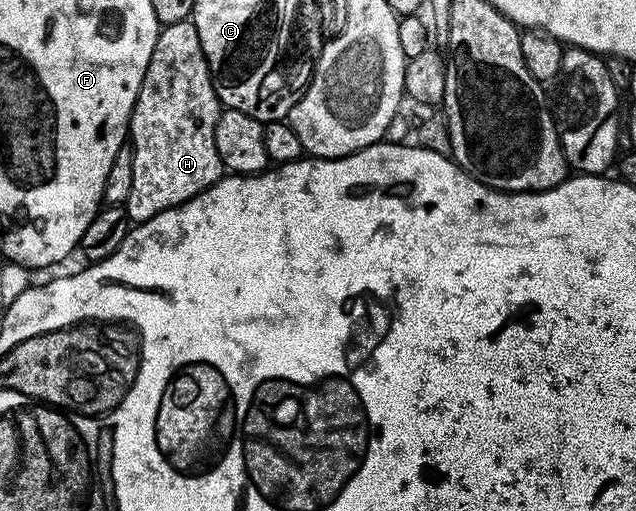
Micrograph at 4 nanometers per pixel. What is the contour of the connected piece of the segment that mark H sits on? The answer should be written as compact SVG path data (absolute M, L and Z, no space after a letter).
M191 20L164 26L154 44L154 56L150 56L138 100L132 109L132 121L128 123L134 181L130 184L126 209L133 223L145 222L158 216L158 212L189 202L193 196L214 185L225 173L218 156L218 144L214 144L214 128L218 128L221 109L210 68L202 52L202 40L198 40L198 28L194 28Z

